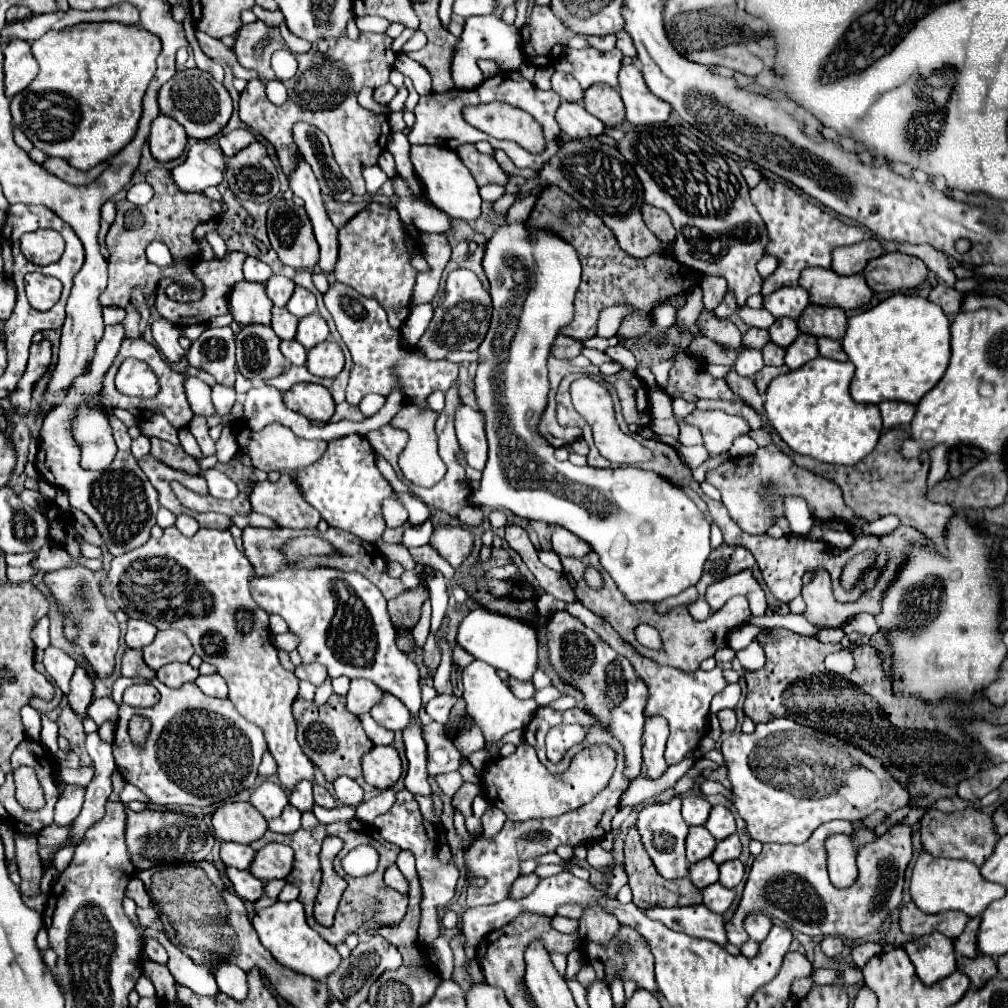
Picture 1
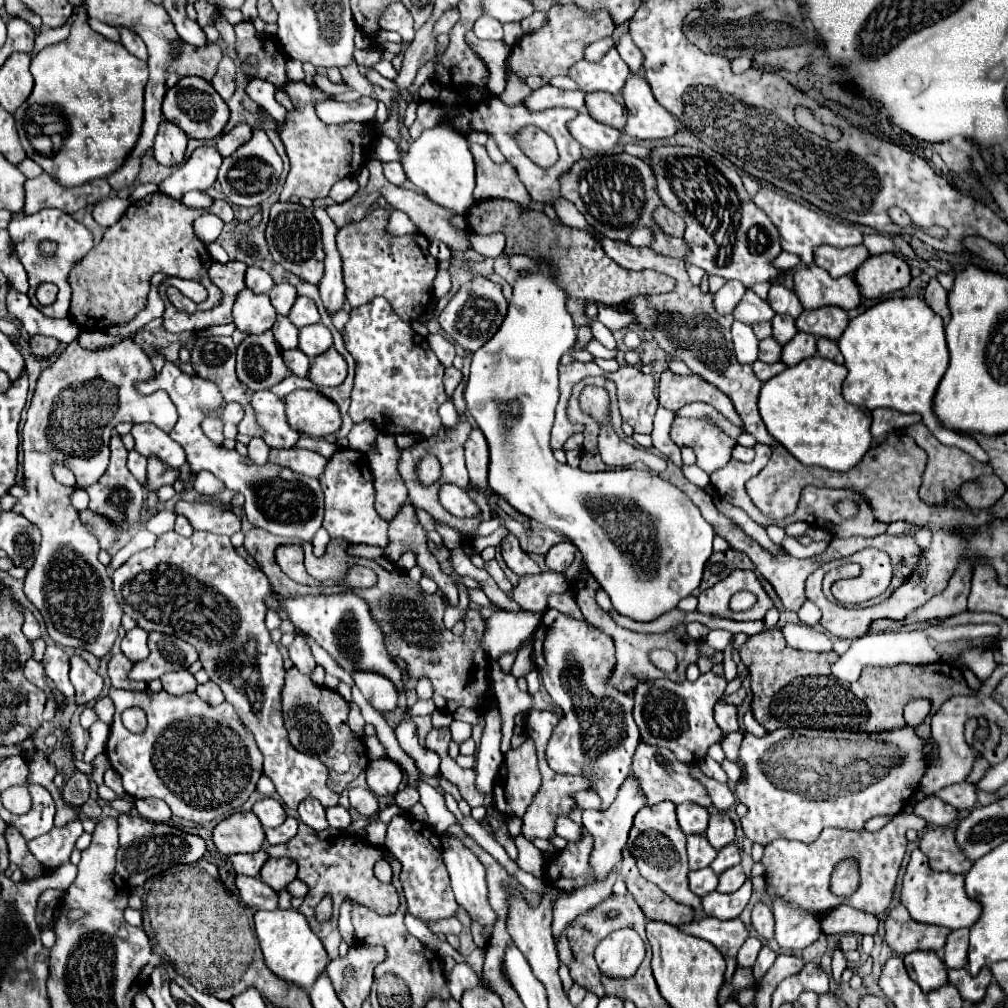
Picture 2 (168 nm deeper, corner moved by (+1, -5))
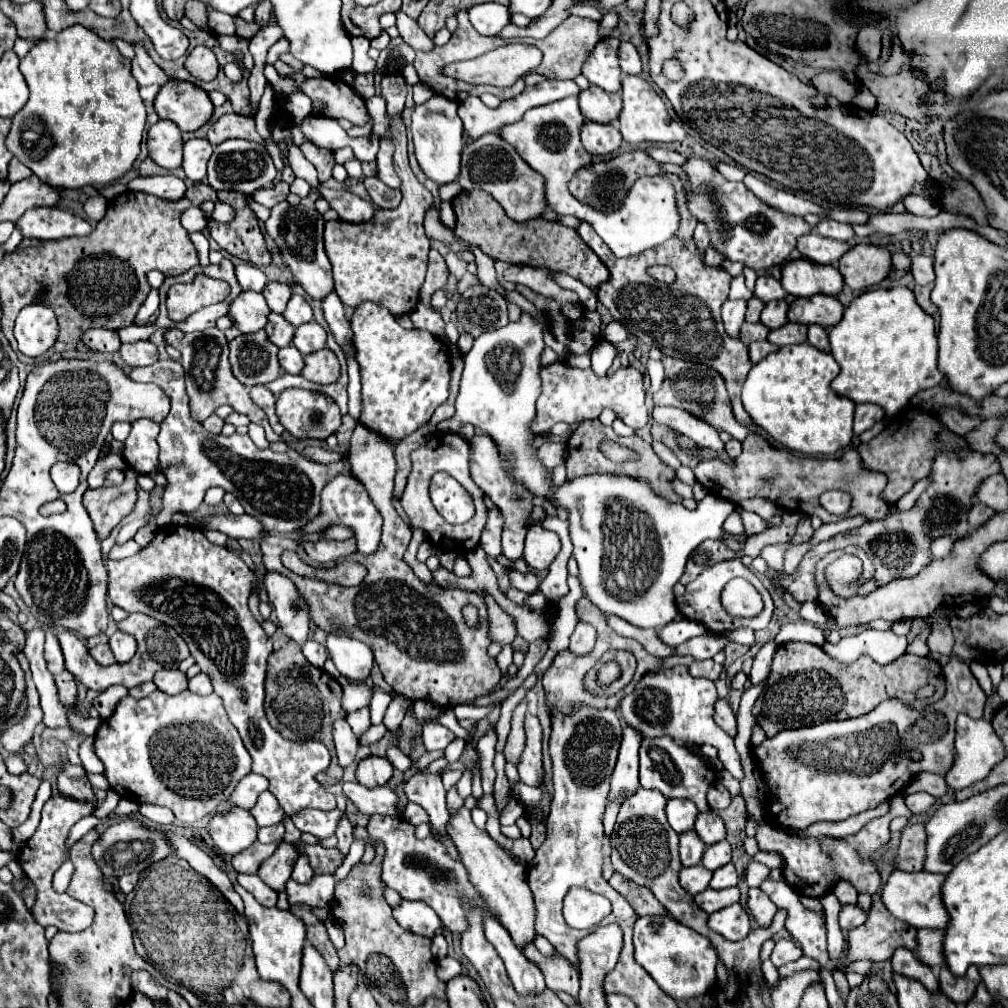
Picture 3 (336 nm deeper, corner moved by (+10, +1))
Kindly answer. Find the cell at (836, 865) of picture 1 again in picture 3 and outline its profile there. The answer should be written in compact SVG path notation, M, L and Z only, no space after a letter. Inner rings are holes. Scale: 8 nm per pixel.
M952 657L946 663L946 695L942 701L924 707L922 711L912 711L904 707L900 701L890 699L880 703L868 715L846 719L846 721L826 721L814 727L800 727L790 731L780 731L780 735L766 737L766 743L760 745L760 755L766 757L766 767L762 775L766 777L768 787L776 789L772 797L768 797L768 809L774 817L780 815L786 819L786 831L806 831L816 821L842 821L850 815L856 815L866 809L874 809L878 803L902 791L912 775L920 771L930 771L938 775L946 775L950 771L954 757L954 721L958 713L966 713L974 719L983 717L986 693L974 679L972 671L958 657ZM962 679L968 679L968 691L960 687Z

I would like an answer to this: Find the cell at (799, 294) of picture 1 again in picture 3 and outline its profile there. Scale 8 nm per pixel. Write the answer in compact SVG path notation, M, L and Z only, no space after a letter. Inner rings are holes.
M760 275L758 277L756 287L754 287L754 295L764 303L768 303L772 299L786 299L788 297L788 293L780 285L780 281L776 281L772 275Z

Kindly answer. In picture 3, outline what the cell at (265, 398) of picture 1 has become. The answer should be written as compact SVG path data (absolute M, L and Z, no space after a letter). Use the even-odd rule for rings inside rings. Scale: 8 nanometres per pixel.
M254 385L254 387L250 389L250 397L252 397L252 401L254 401L260 409L264 409L264 413L268 415L268 421L270 421L274 433L276 433L276 435L282 435L282 433L284 433L284 427L280 425L280 421L278 421L278 417L276 417L276 409L274 409L276 397L274 397L264 385Z

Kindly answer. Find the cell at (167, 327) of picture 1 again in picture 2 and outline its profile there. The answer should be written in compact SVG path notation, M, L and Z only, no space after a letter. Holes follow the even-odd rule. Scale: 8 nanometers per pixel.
M167 361L161 369L161 375L155 375L149 381L138 382L135 387L143 395L149 395L159 389L169 393L179 413L179 421L169 435L185 449L187 463L189 463L189 475L197 475L199 471L207 469L215 477L219 477L227 489L235 493L243 493L245 513L251 525L261 527L279 537L301 539L301 541L313 539L313 535L317 533L323 521L323 491L321 491L319 479L295 473L275 463L257 465L255 461L251 461L249 457L243 457L235 449L225 449L223 445L215 445L201 431L205 413L223 403L219 389L211 381L205 381L197 375L187 375L175 363Z

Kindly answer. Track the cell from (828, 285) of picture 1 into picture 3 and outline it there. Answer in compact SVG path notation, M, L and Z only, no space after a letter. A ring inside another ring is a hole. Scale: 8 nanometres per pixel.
M796 259L784 263L782 287L794 297L810 297L816 293L836 297L844 287L844 279L836 267Z

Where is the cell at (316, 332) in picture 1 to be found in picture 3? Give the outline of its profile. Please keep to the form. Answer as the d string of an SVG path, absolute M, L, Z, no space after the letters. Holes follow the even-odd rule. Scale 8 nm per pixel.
M310 321L310 323L306 323L306 325L300 325L300 327L296 329L296 333L294 333L292 345L294 345L302 355L310 355L310 353L326 347L326 331L324 331L316 321Z

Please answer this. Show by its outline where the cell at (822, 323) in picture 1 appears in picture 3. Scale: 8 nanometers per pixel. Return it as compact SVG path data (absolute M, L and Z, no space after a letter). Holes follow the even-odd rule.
M814 295L806 299L794 299L788 309L788 321L802 325L820 325L824 329L830 329L842 319L842 313L844 307L836 297Z

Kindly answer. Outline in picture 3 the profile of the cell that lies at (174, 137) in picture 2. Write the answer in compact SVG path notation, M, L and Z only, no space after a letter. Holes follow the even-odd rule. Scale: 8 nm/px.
M158 121L148 129L150 159L172 171L182 163L182 135L172 121Z

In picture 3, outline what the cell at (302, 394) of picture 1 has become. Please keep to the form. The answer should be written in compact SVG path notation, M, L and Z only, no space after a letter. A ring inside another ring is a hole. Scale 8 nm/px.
M286 389L278 395L276 413L294 437L326 439L340 427L340 409L332 397L306 389Z

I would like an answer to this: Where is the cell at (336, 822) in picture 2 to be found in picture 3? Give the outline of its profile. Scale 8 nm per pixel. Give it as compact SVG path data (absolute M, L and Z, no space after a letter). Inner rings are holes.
M342 815L340 823L338 823L338 831L336 831L336 837L338 837L338 849L346 855L350 845L352 845L352 823L348 821L346 815Z

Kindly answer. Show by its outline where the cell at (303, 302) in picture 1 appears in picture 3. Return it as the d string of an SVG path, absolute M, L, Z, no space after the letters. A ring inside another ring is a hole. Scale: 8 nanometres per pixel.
M292 295L292 297L290 297L288 307L286 307L286 311L284 311L282 315L284 315L294 327L312 321L312 309L310 309L310 305L304 301L304 297L300 297L300 295Z

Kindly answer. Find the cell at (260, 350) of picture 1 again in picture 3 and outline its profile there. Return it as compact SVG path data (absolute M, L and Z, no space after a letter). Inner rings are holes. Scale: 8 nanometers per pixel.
M266 331L238 335L230 341L230 365L234 377L242 385L266 385L280 375L276 359L278 347L268 339Z

